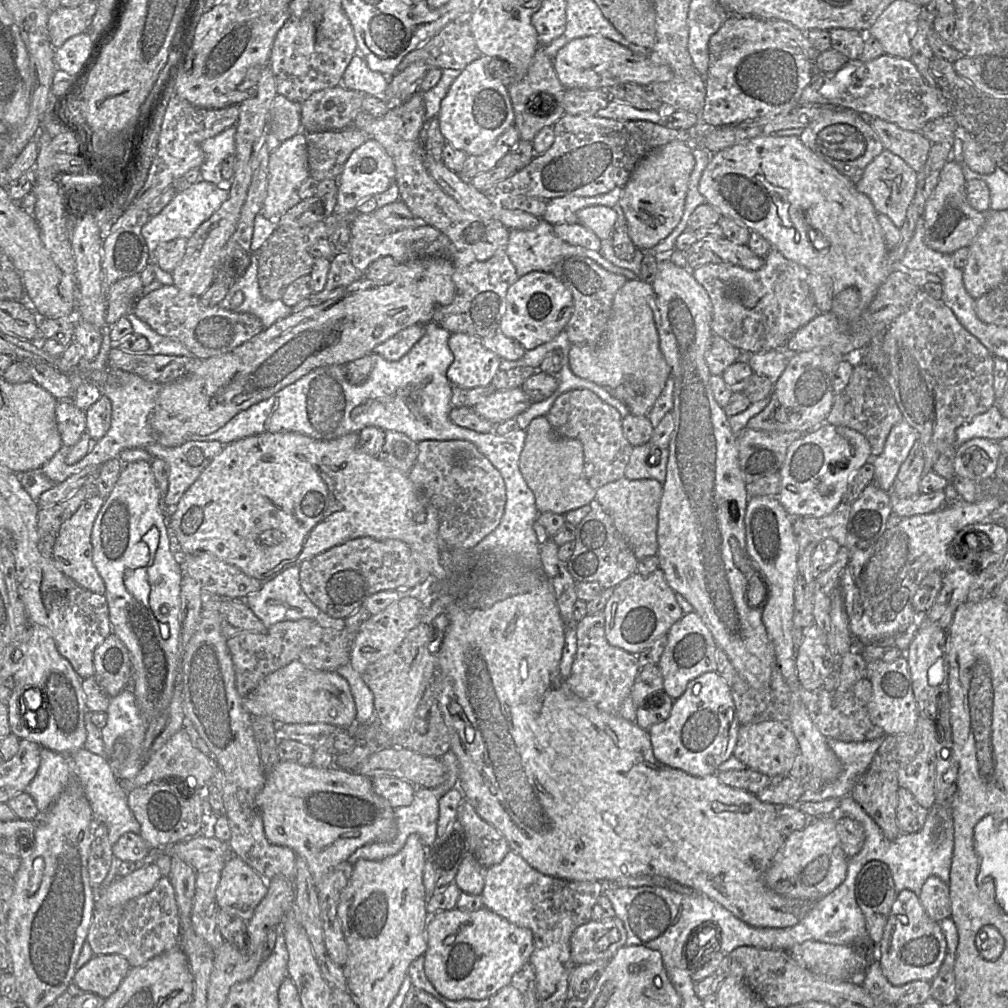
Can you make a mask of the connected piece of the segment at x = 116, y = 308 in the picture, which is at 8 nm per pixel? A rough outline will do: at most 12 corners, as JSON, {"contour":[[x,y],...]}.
{"contour":[[140,274],[109,289],[106,323],[132,310],[143,288]]}

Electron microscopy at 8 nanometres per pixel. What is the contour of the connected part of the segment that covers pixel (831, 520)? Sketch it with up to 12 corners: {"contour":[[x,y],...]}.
{"contour":[[851,505],[823,517],[804,517],[816,544],[832,538],[846,546]]}

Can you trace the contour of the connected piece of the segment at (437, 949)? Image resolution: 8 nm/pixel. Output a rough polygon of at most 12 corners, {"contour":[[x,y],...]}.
{"contour":[[483,906],[430,914],[425,974],[489,999],[530,962],[530,929]]}

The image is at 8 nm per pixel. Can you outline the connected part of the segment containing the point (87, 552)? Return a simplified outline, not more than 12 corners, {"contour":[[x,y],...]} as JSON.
{"contour":[[90,494],[59,530],[56,566],[105,594],[93,563],[92,529],[105,499]]}

